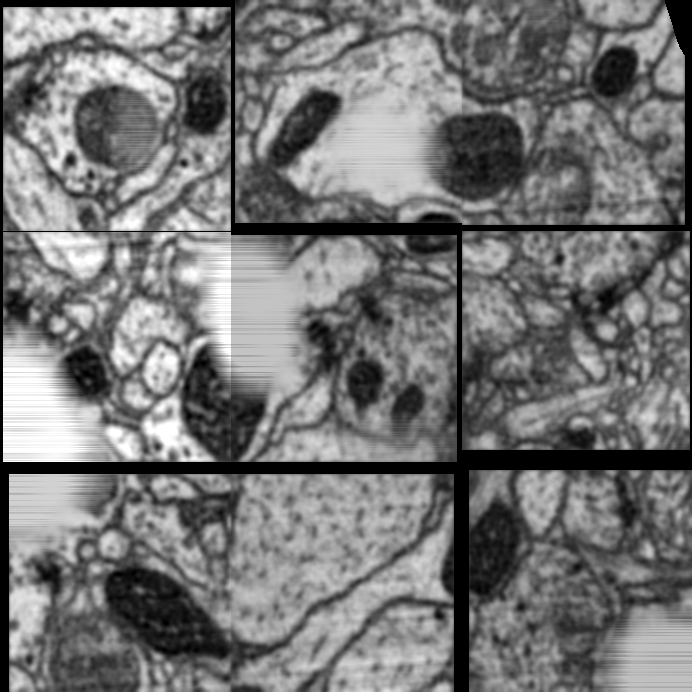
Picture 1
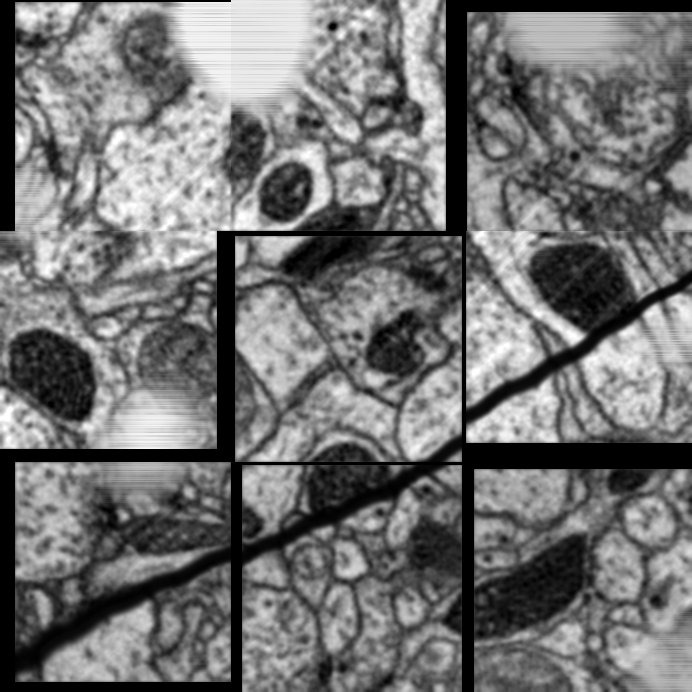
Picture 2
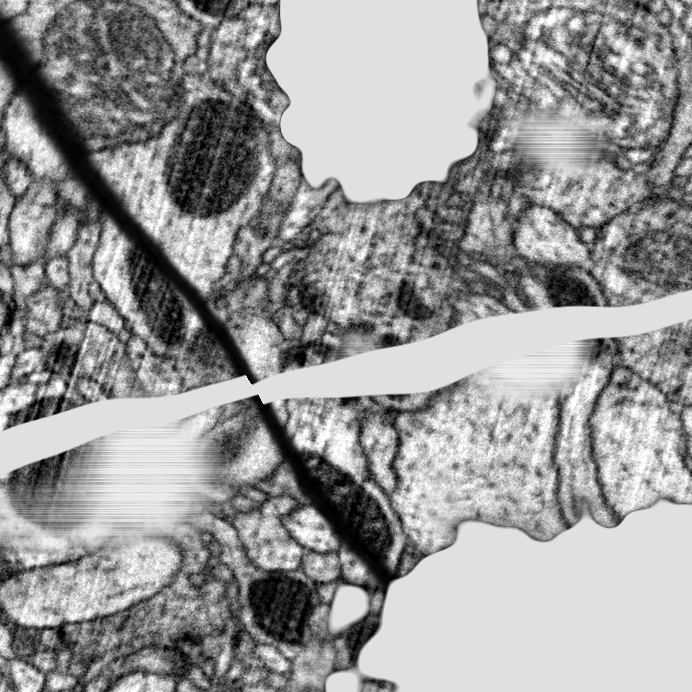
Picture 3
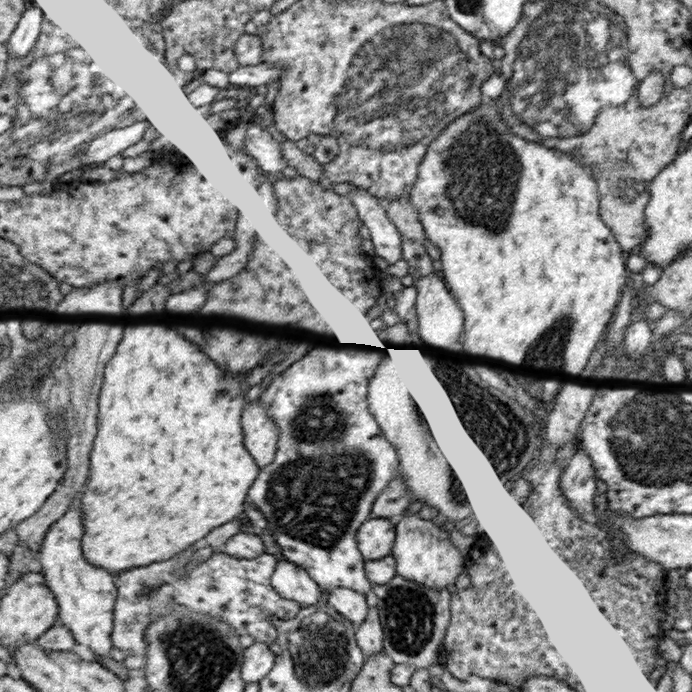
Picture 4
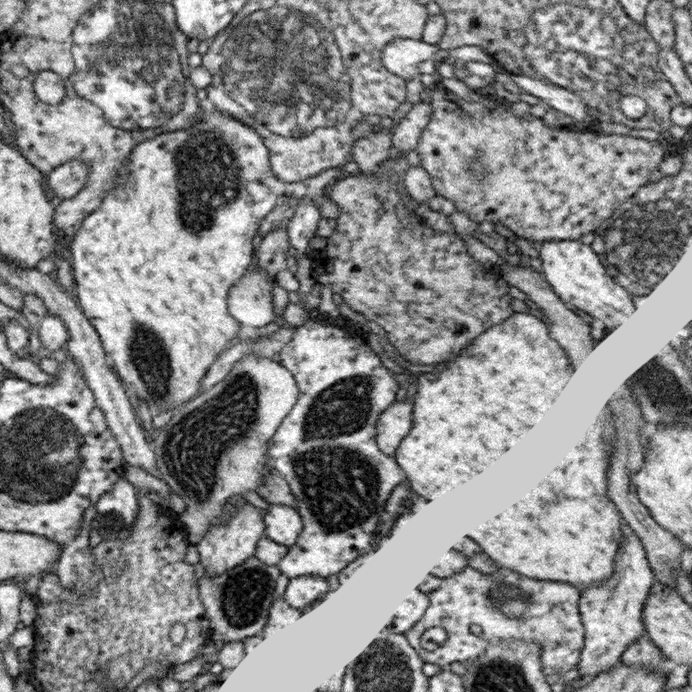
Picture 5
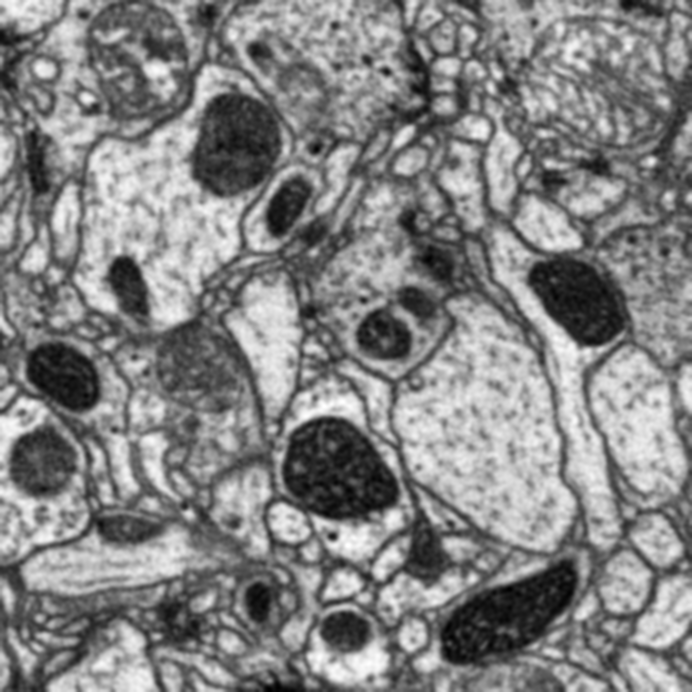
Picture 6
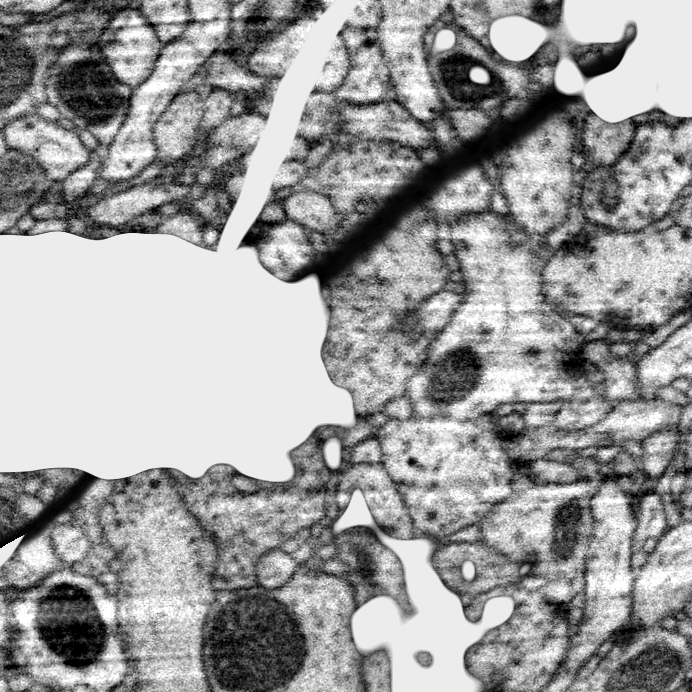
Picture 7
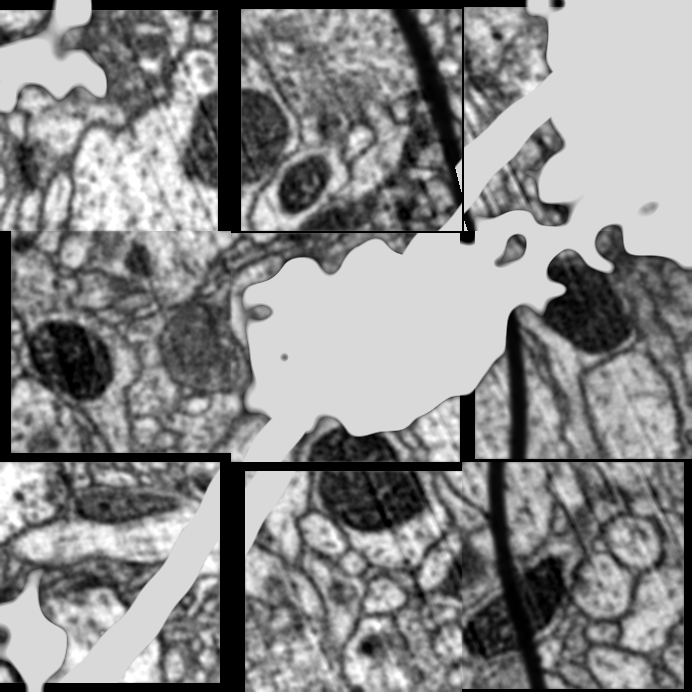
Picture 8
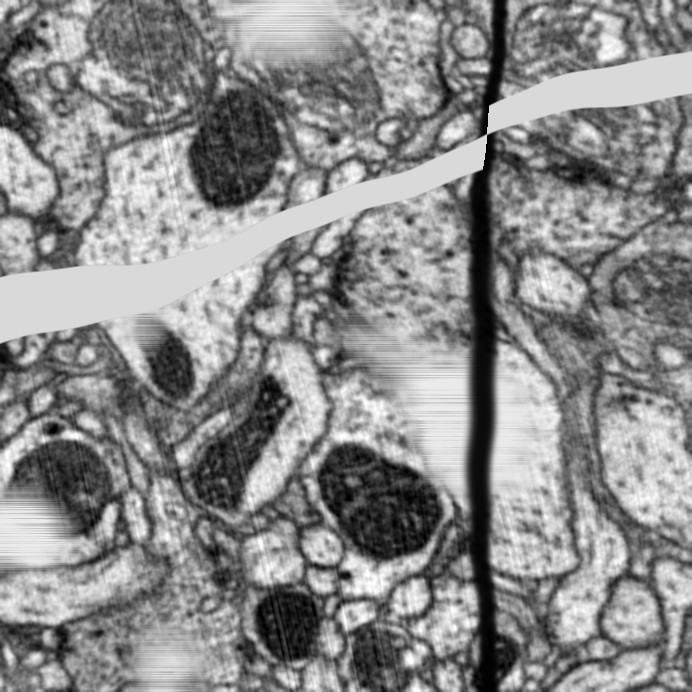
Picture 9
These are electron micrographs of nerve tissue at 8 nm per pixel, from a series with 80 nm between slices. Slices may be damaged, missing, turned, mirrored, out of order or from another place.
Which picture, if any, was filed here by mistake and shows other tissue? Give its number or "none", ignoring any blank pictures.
7

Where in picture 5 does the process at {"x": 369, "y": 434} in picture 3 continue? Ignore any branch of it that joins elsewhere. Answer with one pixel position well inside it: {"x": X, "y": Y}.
{"x": 395, "y": 423}

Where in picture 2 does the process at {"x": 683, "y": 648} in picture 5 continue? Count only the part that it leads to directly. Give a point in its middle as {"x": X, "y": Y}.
{"x": 618, "y": 564}

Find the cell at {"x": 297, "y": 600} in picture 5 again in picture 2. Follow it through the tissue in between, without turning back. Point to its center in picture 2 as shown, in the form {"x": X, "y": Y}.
{"x": 350, "y": 561}

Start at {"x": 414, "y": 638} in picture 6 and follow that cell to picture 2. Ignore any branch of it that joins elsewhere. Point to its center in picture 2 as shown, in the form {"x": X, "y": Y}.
{"x": 411, "y": 608}

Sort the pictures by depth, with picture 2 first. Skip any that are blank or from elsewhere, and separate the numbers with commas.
2, 8, 6, 1, 3, 9, 4, 5

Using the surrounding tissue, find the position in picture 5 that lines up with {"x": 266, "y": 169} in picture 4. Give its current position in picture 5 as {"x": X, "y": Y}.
{"x": 416, "y": 144}

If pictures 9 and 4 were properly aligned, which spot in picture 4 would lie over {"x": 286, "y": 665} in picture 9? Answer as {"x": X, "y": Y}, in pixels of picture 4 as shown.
{"x": 411, "y": 659}

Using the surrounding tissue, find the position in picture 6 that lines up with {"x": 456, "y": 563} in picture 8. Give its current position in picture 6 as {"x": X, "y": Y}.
{"x": 413, "y": 547}

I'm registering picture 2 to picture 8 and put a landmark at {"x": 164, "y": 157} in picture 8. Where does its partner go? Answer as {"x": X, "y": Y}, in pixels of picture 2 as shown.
{"x": 192, "y": 166}

